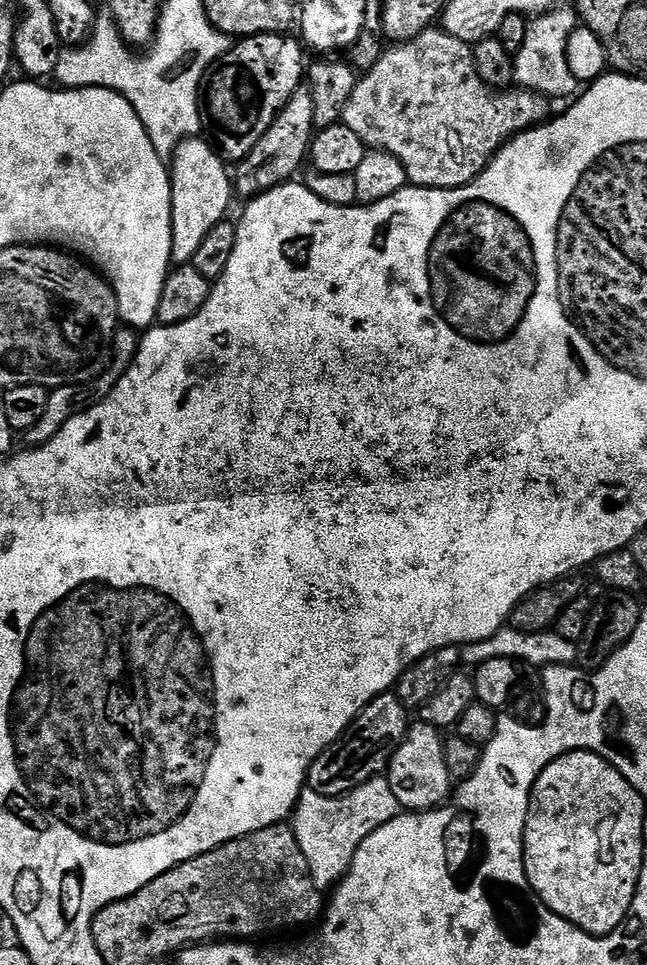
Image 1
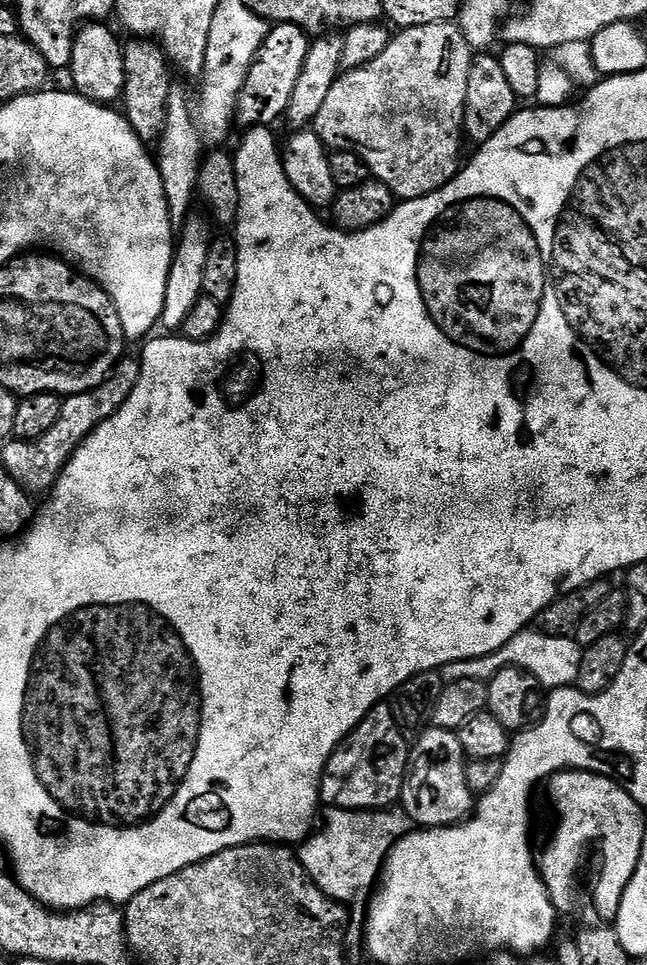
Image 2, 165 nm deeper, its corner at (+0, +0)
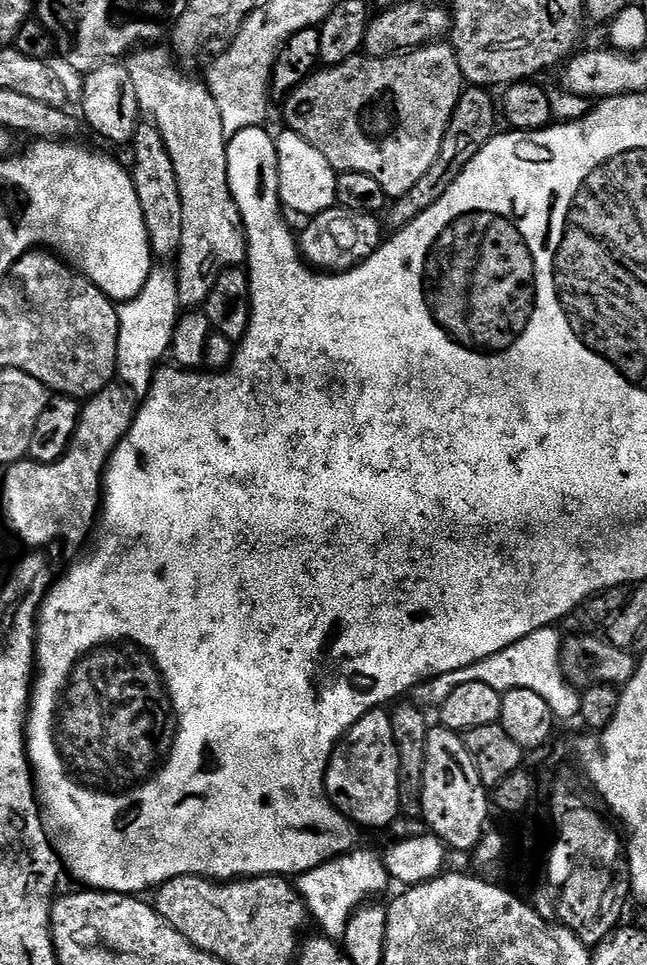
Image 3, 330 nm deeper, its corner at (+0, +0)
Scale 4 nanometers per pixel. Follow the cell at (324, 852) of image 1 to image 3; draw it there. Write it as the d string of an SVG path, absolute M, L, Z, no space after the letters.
M357 846L351 852L335 856L309 872L301 872L295 877L296 891L308 907L313 921L320 923L319 931L330 940L343 941L346 934L346 922L361 905L369 903L379 892L384 892L390 885L388 867L379 851L371 852L368 848Z

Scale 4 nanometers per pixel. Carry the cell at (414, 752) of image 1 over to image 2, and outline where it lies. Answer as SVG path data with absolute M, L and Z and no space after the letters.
M435 726L425 727L421 731L414 744L414 755L410 760L402 797L402 807L413 825L420 828L446 828L471 817L474 797L470 786L466 786L465 763L466 757L457 733Z

